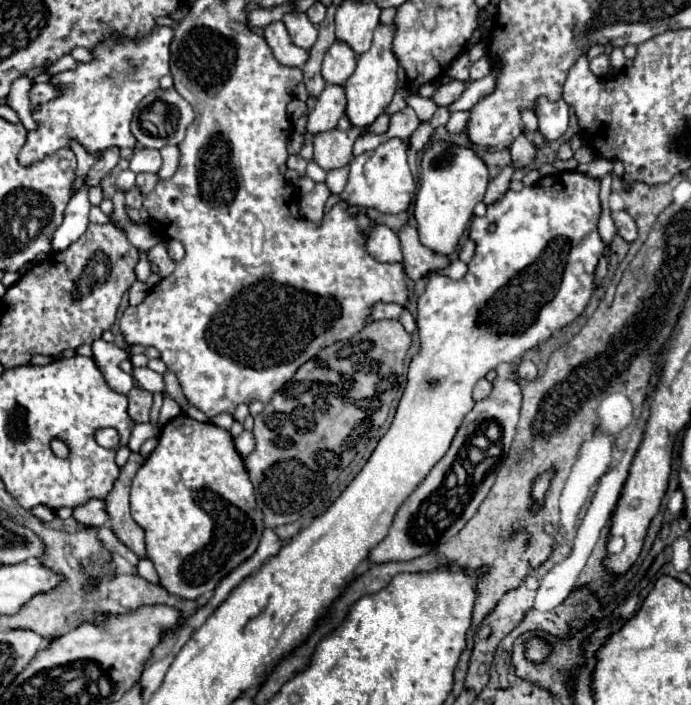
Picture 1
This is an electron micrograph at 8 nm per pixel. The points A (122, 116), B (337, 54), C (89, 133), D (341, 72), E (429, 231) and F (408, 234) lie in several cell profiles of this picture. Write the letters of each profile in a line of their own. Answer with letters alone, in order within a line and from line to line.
A C
B D
E
F

